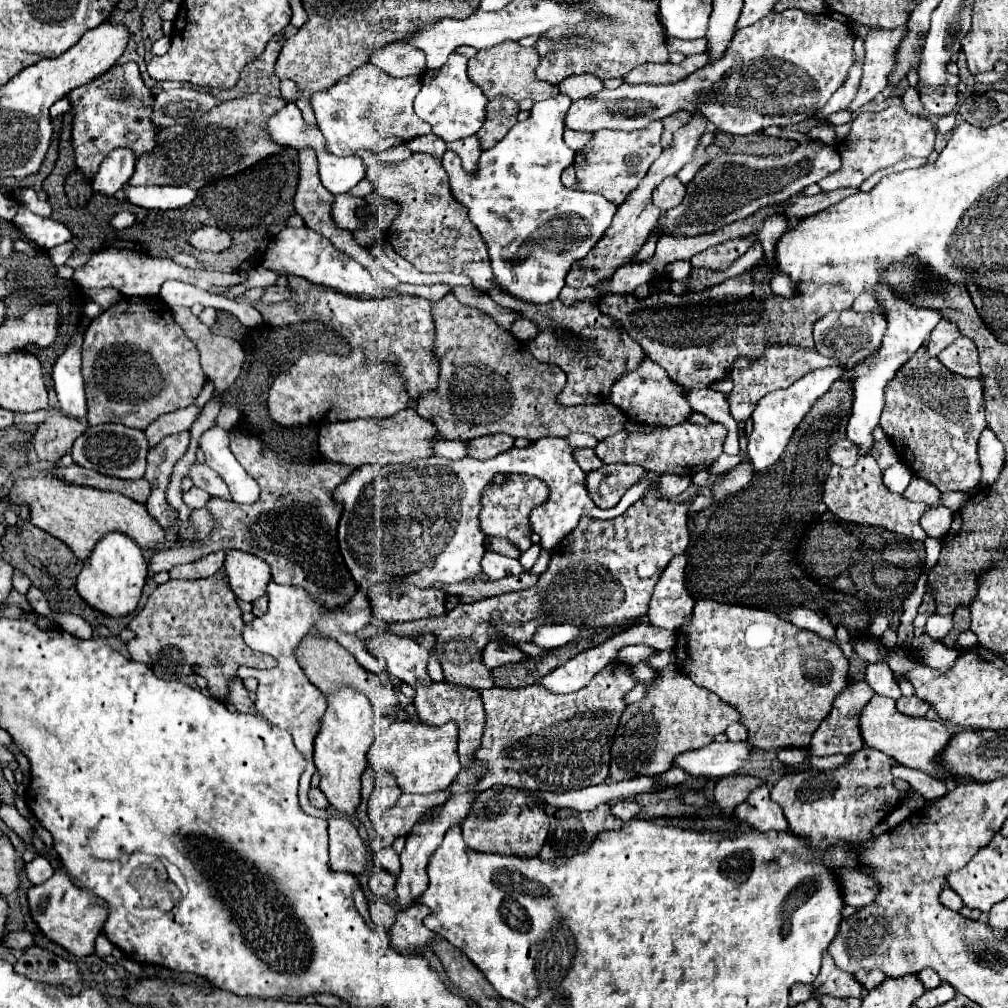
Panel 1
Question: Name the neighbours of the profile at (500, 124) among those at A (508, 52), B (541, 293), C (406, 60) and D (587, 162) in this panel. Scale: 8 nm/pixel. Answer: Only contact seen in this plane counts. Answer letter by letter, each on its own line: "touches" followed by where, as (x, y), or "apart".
A: touches (506, 98)
B: touches (500, 139)
C: apart
D: apart

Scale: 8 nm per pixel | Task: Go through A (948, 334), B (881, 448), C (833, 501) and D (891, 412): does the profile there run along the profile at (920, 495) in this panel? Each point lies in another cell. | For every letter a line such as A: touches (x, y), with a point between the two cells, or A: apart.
A: apart
B: apart
C: touches (914, 501)
D: touches (929, 482)

